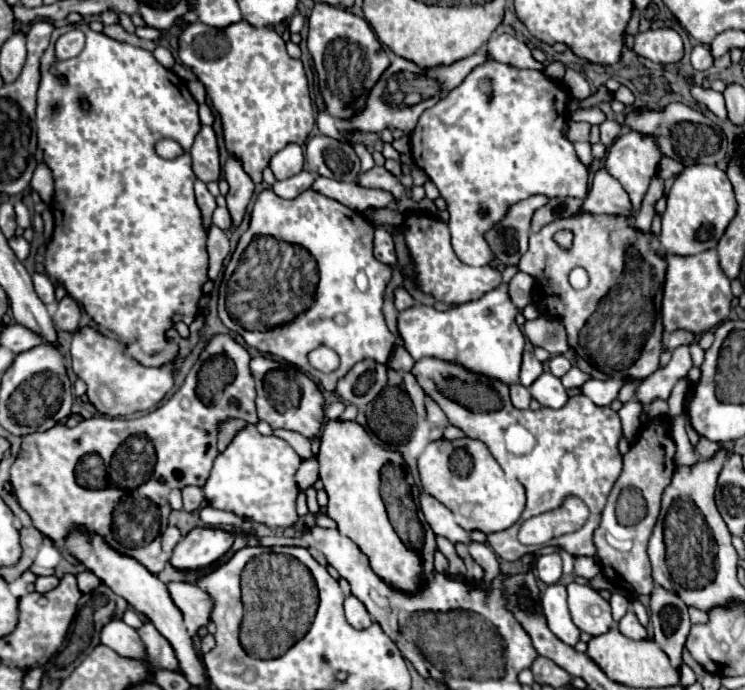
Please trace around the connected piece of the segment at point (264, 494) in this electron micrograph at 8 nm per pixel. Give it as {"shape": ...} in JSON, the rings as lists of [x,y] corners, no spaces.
{"shape":[[[248,425],[246,429],[236,433],[236,437],[228,445],[228,449],[216,457],[212,475],[210,475],[208,483],[204,485],[204,497],[210,507],[232,511],[234,515],[238,515],[242,519],[250,519],[252,523],[264,523],[268,527],[282,527],[282,529],[292,527],[298,523],[296,497],[300,493],[300,487],[296,483],[296,473],[298,473],[300,463],[302,463],[302,459],[286,441],[282,441],[278,437],[264,437],[256,431],[254,425]]]}

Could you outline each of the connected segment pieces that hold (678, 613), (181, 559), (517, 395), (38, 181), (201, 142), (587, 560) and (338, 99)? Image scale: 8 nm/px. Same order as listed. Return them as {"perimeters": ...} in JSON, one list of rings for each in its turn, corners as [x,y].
{"perimeters":[[[[656,585],[650,595],[648,611],[650,611],[650,625],[654,631],[654,641],[672,659],[672,665],[680,667],[682,647],[690,631],[688,607],[676,593]]],[[[192,529],[174,547],[170,563],[178,571],[200,571],[222,559],[232,543],[234,537],[222,529]]],[[[514,383],[514,385],[510,387],[510,399],[512,399],[512,405],[514,405],[514,407],[518,407],[518,409],[528,409],[528,405],[530,405],[530,401],[532,401],[532,395],[530,395],[530,391],[528,391],[524,385]]],[[[44,163],[36,167],[34,177],[30,181],[30,187],[40,195],[40,199],[46,205],[52,203],[52,197],[54,197],[54,179],[52,179],[52,173],[48,171],[48,167]]],[[[204,125],[198,131],[190,155],[192,155],[192,169],[194,169],[198,179],[202,179],[204,183],[218,181],[220,161],[218,161],[217,138],[212,131],[212,127]]],[[[576,557],[574,573],[584,579],[594,579],[600,573],[600,565],[596,563],[594,557]]],[[[316,3],[310,13],[308,51],[314,59],[316,73],[320,77],[320,91],[326,101],[326,109],[336,119],[350,119],[368,97],[376,79],[386,71],[388,57],[382,43],[376,39],[366,19],[356,17],[346,9],[338,9],[326,3]]]]}

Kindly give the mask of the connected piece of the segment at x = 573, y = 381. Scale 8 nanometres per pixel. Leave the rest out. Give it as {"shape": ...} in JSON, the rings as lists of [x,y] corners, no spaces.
{"shape":[[[572,367],[572,369],[562,377],[562,385],[564,385],[566,389],[580,389],[588,379],[590,379],[588,373],[580,371],[578,367]]]}

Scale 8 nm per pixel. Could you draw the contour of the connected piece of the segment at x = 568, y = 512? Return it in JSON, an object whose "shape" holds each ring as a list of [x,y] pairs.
{"shape":[[[568,495],[558,509],[546,511],[524,521],[518,531],[518,541],[522,545],[544,545],[558,535],[580,529],[586,523],[588,513],[590,511],[584,501],[576,499],[574,495]]]}

